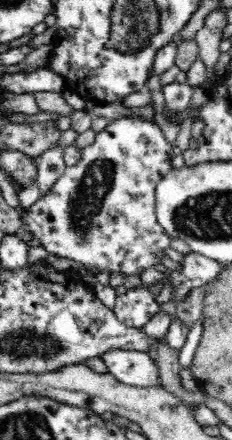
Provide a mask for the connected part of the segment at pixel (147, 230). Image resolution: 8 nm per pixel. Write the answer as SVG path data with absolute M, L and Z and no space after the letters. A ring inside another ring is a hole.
M123 116L120 119L110 121L105 128L100 131L94 139L94 142L83 148L82 159L74 166L66 167L64 174L56 181L56 184L44 195L41 196L38 201L28 208L28 210L21 211L21 220L24 220L24 228L26 232L32 232L34 238L52 254L56 256L64 256L64 258L72 258L76 262L82 262L86 264L86 268L90 270L106 270L106 272L124 272L124 274L142 274L144 270L152 268L154 264L160 264L158 260L164 256L164 250L170 246L170 240L168 240L168 233L164 231L160 223L156 221L154 190L156 184L160 181L160 178L164 177L164 174L170 172L170 158L172 158L172 146L168 143L168 140L164 137L160 126L151 120L142 116Z

